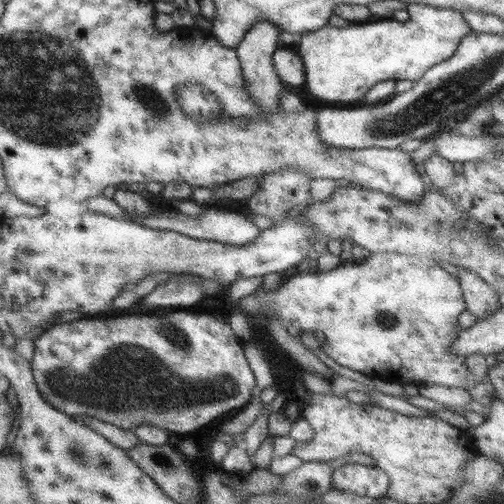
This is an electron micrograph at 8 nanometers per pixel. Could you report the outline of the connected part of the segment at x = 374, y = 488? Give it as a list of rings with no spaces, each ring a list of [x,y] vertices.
[[[348,464],[334,470],[331,480],[333,488],[377,499],[387,494],[389,482],[384,470],[364,464]]]

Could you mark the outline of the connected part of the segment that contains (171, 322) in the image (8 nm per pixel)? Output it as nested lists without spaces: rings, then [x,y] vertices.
[[[194,308],[194,310],[196,312],[192,312],[192,310],[190,312],[176,310],[176,312],[168,312],[168,314],[156,311],[152,312],[152,316],[147,313],[128,315],[113,313],[104,316],[84,316],[71,322],[54,324],[53,328],[46,329],[34,339],[31,369],[33,370],[33,377],[40,395],[46,400],[46,403],[72,418],[80,416],[98,418],[102,422],[118,426],[118,428],[124,428],[124,430],[130,430],[130,432],[134,432],[136,426],[148,424],[163,430],[188,434],[188,432],[198,430],[200,426],[206,426],[206,424],[219,418],[222,414],[226,414],[226,412],[230,412],[235,408],[246,407],[252,399],[252,390],[256,387],[256,377],[254,377],[254,372],[250,369],[246,357],[244,357],[246,343],[236,336],[224,318],[214,316],[212,312],[202,311],[200,308]]]

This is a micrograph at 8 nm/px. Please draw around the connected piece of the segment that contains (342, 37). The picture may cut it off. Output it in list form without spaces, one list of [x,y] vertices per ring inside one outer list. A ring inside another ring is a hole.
[[[406,4],[408,20],[400,22],[395,18],[370,20],[370,24],[350,24],[336,28],[330,24],[318,30],[309,30],[297,37],[296,50],[305,66],[305,85],[308,92],[326,102],[358,102],[364,100],[367,92],[383,80],[407,80],[416,82],[427,68],[437,65],[454,56],[464,37],[471,33],[471,28],[464,20],[463,12],[452,8],[438,8],[425,4]]]

